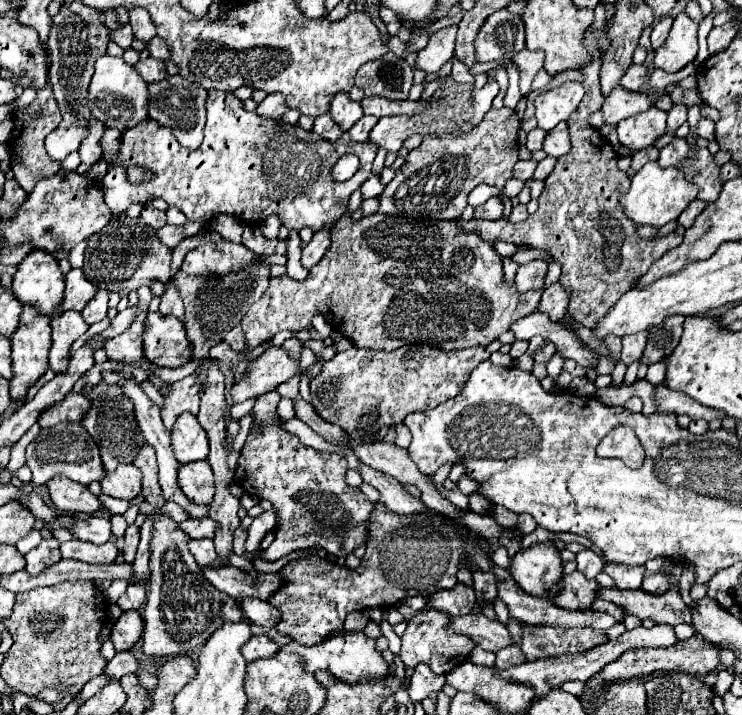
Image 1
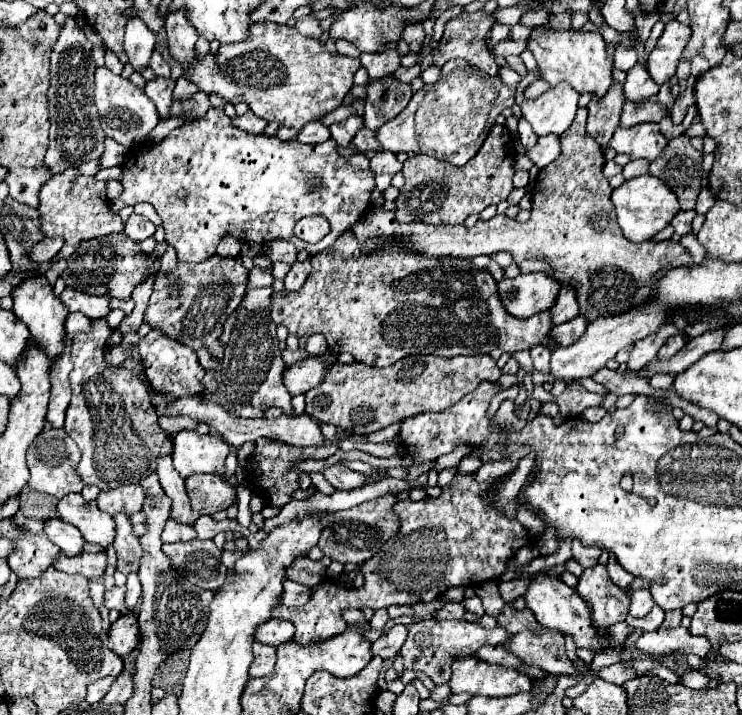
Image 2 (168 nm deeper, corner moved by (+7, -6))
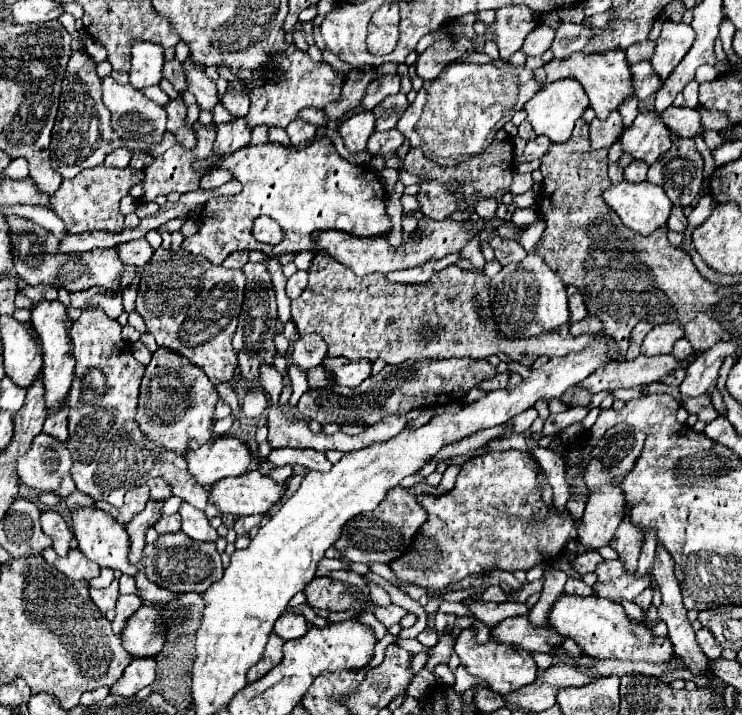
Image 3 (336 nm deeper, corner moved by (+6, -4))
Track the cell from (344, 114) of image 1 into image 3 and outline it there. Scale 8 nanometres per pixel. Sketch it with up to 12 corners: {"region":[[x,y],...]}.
{"region":[[354,114],[338,126],[350,152],[366,150],[374,114]]}

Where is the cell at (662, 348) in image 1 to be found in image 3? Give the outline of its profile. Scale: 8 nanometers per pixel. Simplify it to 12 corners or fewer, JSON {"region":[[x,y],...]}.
{"region":[[678,340],[674,344],[672,356],[676,360],[688,360],[694,356],[690,342]]}

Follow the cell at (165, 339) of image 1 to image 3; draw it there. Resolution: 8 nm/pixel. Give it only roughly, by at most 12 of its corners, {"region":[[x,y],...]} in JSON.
{"region":[[158,348],[140,384],[146,438],[186,456],[212,438],[220,396],[198,366]]}

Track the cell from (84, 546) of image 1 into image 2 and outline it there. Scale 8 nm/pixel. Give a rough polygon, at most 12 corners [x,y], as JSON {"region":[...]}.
{"region":[[59,554],[53,566],[95,578],[105,572],[107,554]]}

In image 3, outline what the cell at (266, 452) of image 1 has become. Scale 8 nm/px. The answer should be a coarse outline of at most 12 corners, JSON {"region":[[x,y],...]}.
{"region":[[406,488],[352,518],[334,544],[350,562],[390,564],[428,514]]}

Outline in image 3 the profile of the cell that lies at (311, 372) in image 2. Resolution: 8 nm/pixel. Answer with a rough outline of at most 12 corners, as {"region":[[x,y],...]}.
{"region":[[324,358],[338,386],[356,388],[372,374],[370,360]]}

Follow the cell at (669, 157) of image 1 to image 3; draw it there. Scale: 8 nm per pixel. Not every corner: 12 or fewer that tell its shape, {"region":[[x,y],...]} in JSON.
{"region":[[676,138],[648,170],[648,182],[676,206],[690,206],[704,160],[694,140]]}

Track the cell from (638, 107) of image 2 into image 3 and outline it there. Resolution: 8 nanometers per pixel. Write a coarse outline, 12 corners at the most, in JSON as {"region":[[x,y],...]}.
{"region":[[670,106],[664,124],[684,138],[704,134],[698,110]]}

